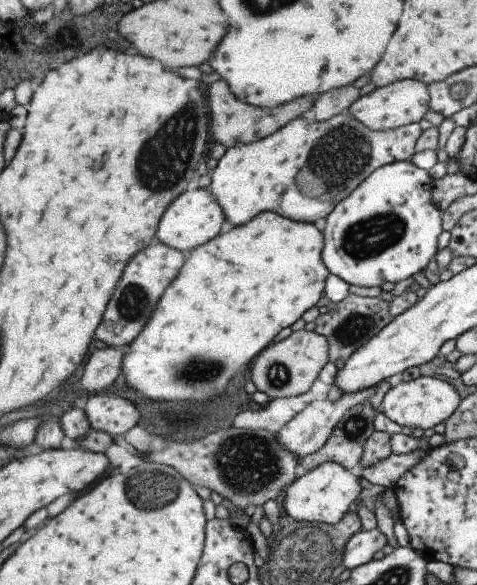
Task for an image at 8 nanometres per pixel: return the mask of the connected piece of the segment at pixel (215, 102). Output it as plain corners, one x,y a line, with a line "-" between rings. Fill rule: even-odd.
215,80
207,88
206,102
209,108
209,130
211,130
213,140
219,142
221,146
225,146
226,149
237,144
249,144
273,134
273,132
279,130
294,118
308,116
314,99
315,96
313,95
303,96
303,98
299,97
291,100
289,104
283,104
283,106
276,106
271,110
267,110
241,104
241,100
235,100
229,94
229,90
223,84
223,80

